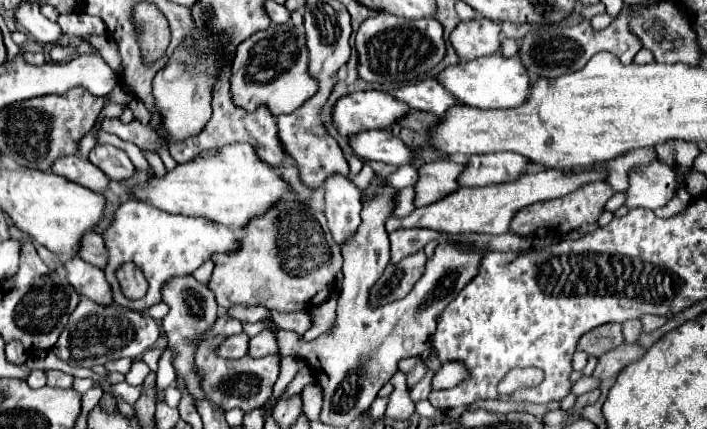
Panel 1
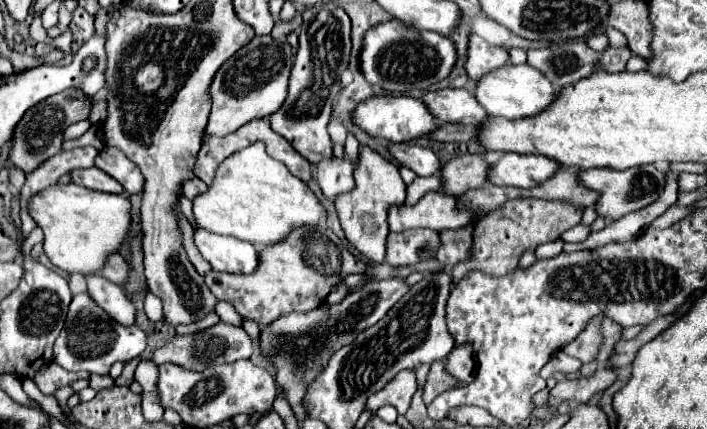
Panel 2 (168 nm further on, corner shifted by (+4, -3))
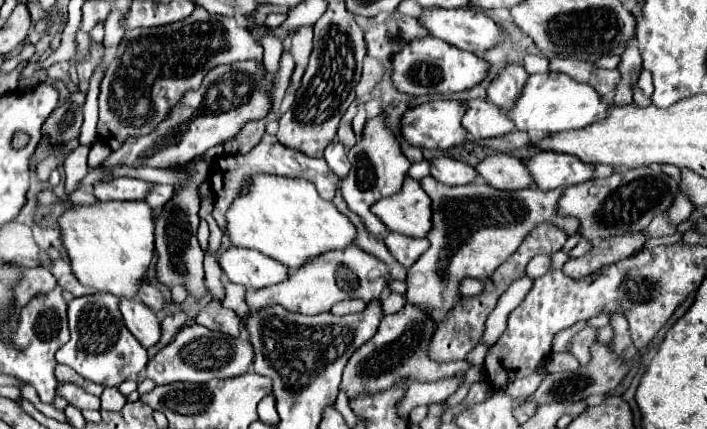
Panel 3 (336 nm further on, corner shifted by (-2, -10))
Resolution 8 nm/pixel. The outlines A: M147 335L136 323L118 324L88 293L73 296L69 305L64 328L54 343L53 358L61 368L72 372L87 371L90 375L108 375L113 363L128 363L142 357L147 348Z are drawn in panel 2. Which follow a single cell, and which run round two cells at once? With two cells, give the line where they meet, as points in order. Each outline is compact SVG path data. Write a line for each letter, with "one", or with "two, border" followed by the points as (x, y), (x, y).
A: one

